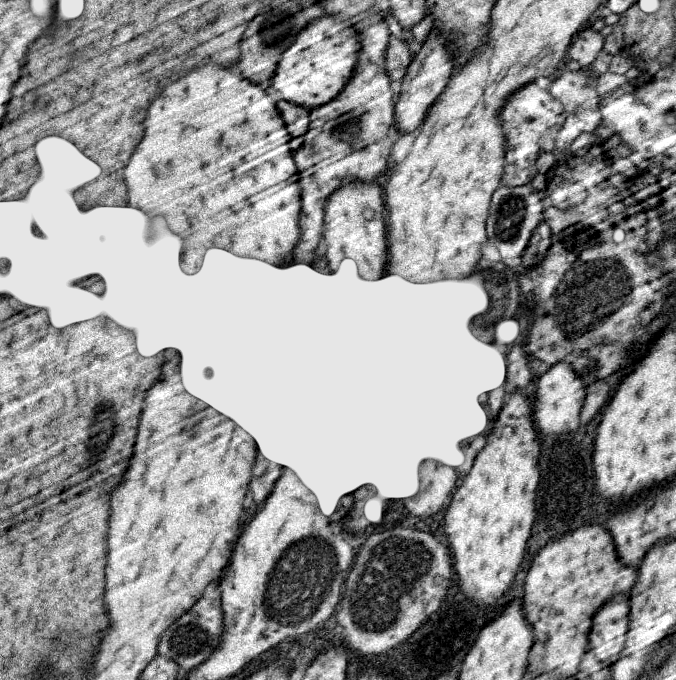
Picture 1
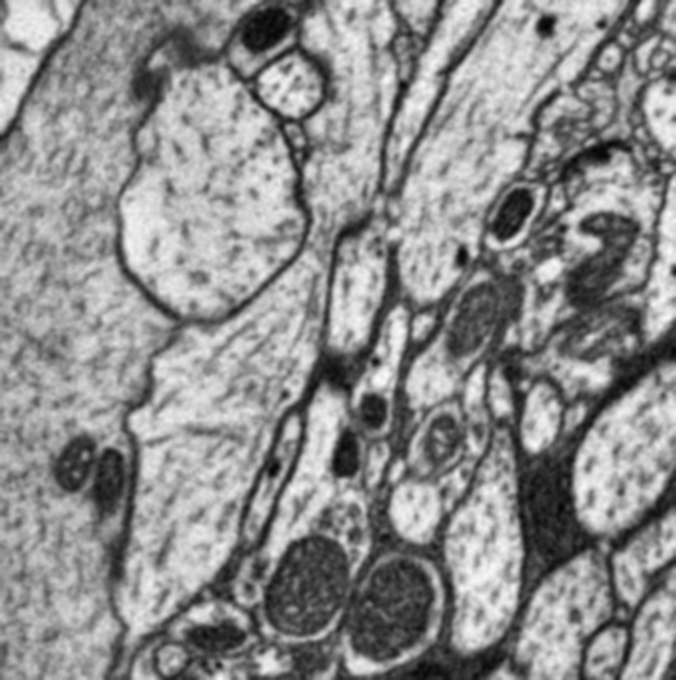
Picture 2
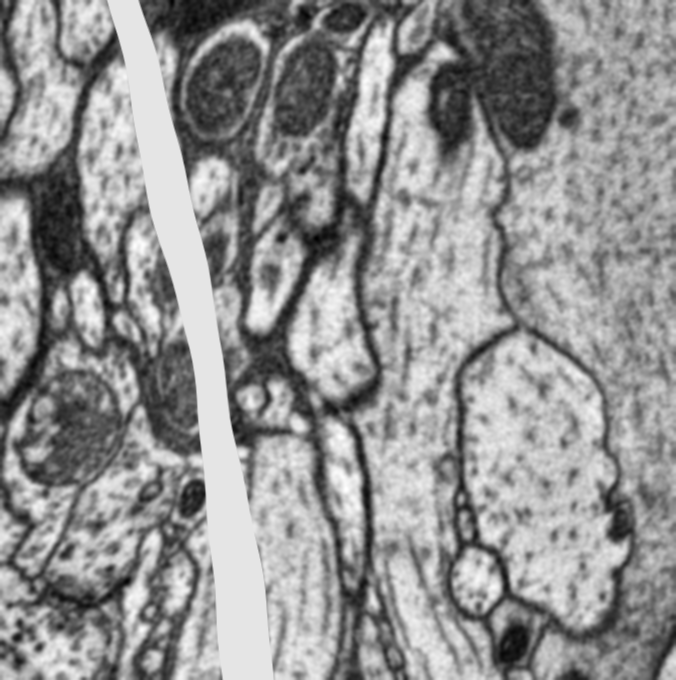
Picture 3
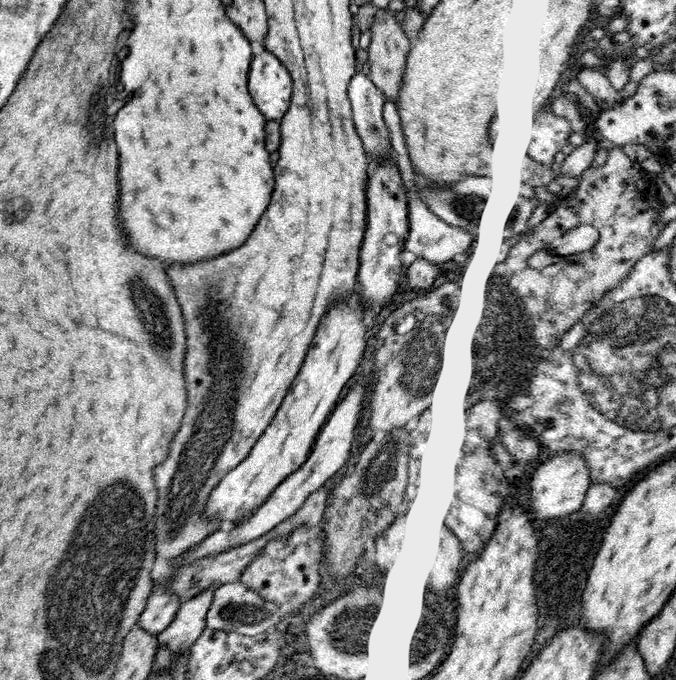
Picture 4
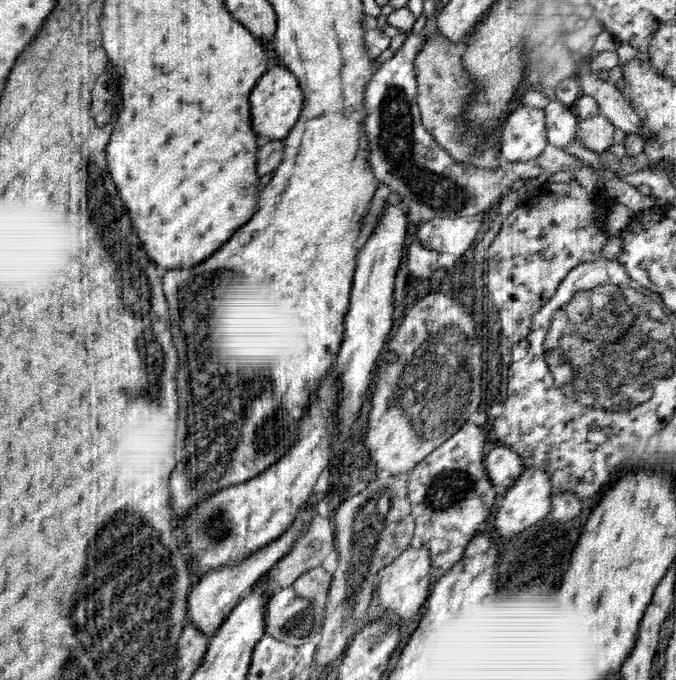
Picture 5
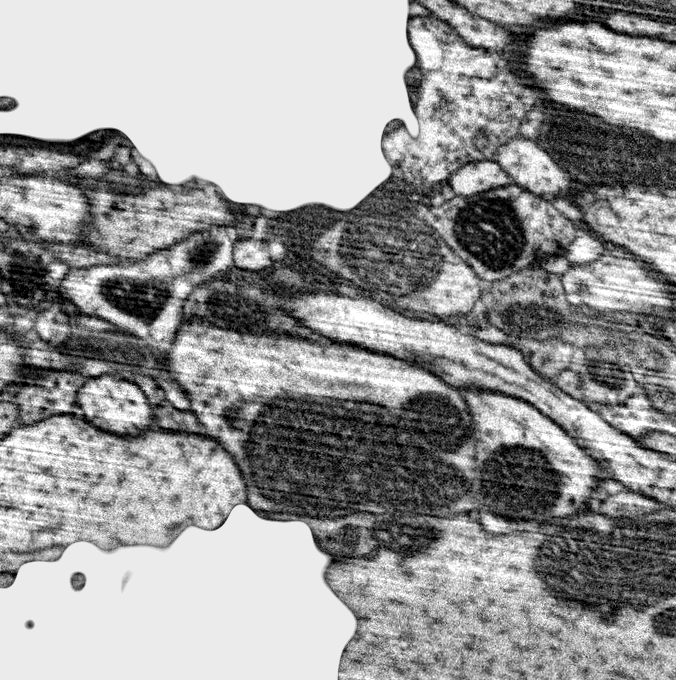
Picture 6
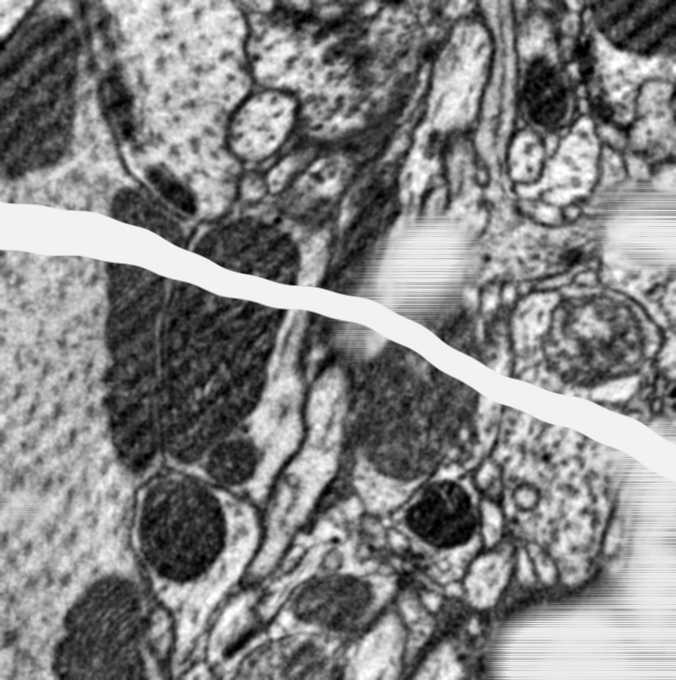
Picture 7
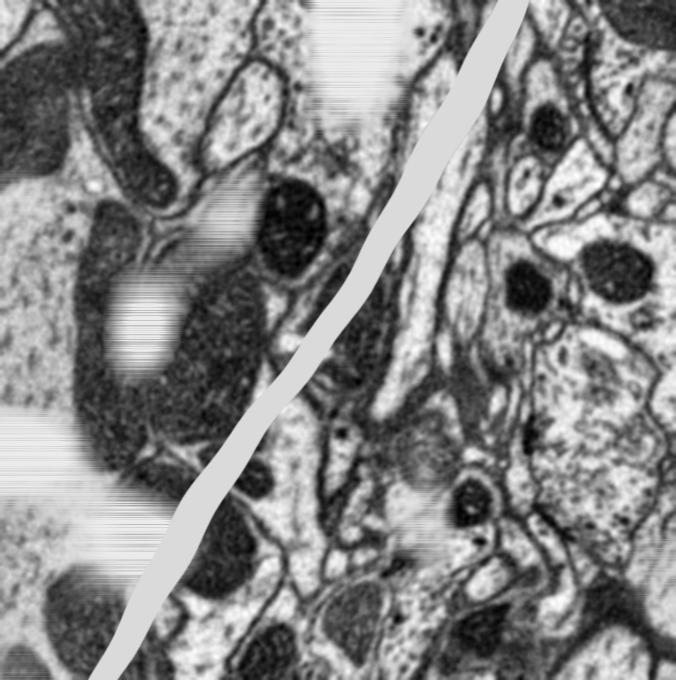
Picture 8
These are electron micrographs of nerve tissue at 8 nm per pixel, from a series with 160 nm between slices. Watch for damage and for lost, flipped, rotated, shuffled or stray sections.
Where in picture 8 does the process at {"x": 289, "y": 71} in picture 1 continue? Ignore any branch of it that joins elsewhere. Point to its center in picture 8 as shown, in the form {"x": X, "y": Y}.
{"x": 251, "y": 110}

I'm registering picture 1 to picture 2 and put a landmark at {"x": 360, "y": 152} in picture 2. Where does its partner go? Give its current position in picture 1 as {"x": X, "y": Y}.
{"x": 361, "y": 148}

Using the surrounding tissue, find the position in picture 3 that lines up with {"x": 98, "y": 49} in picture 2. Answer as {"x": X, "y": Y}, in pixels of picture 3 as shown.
{"x": 670, "y": 544}

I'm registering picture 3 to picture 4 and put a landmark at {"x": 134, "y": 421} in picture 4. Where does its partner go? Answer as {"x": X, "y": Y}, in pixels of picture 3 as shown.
{"x": 534, "y": 179}

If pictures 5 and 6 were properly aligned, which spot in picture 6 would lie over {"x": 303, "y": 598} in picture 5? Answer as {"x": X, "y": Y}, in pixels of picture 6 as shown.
{"x": 592, "y": 382}

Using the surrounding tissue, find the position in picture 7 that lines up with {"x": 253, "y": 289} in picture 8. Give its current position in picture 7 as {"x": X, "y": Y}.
{"x": 282, "y": 260}

